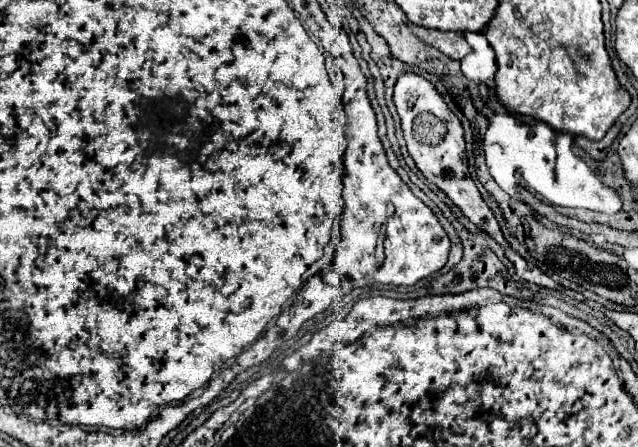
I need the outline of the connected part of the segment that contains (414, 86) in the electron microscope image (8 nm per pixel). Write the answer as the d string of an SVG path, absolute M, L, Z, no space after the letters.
M407 72L407 74L401 74L397 78L393 100L395 100L397 112L399 112L399 118L401 118L401 124L403 124L403 136L407 140L407 150L409 150L411 158L415 160L417 168L423 172L423 176L429 182L437 184L453 200L453 204L459 206L461 212L473 224L477 224L477 228L487 232L491 238L495 238L503 246L505 256L513 262L515 272L517 272L519 278L523 278L523 280L527 280L531 284L537 284L537 286L553 288L553 278L549 278L545 272L541 272L535 264L521 258L507 244L507 240L503 238L501 228L499 228L491 208L481 198L481 194L479 194L479 190L477 190L477 186L475 186L475 182L473 182L473 178L469 174L467 154L465 154L465 140L463 140L463 126L461 126L459 118L447 108L447 104L443 102L443 98L435 90L435 86L429 80L421 78L419 74Z

